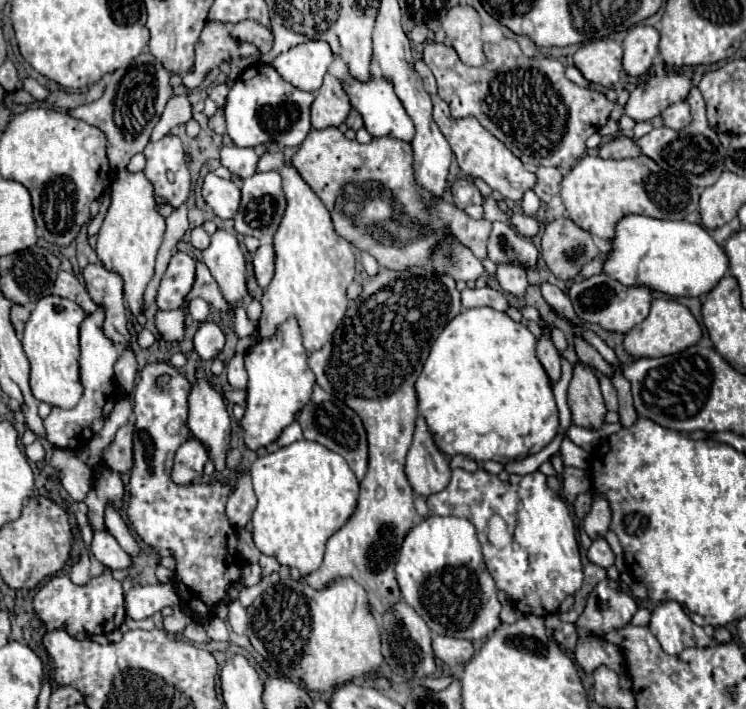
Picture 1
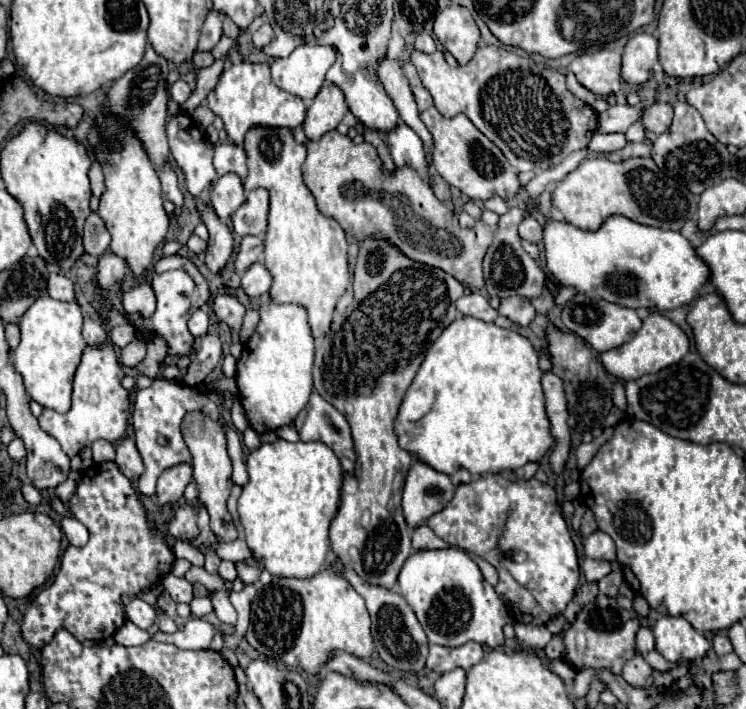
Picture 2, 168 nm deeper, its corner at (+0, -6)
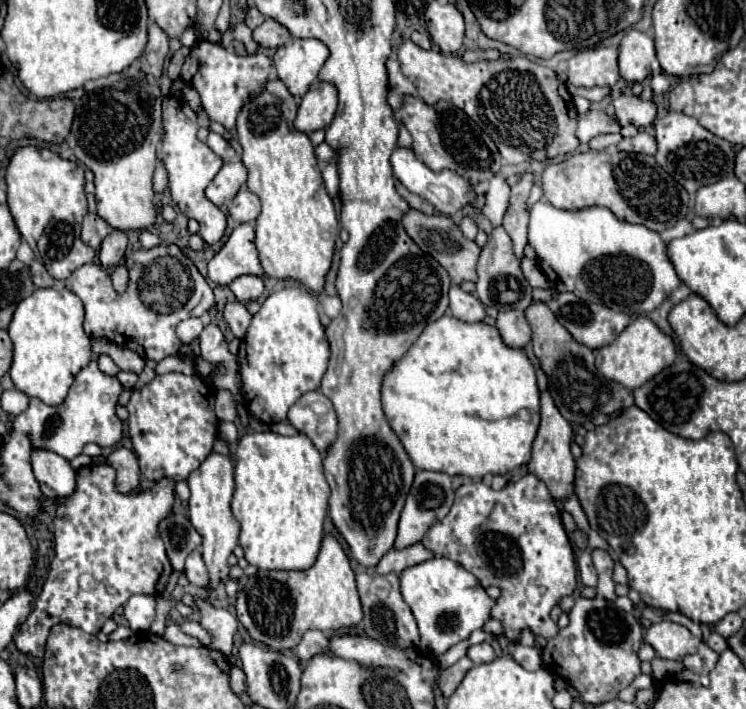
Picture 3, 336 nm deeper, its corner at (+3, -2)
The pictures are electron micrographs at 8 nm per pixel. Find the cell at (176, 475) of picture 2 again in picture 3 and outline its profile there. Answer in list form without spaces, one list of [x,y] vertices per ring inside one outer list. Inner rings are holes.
[[[93,464],[87,468],[81,468],[79,472],[79,490],[75,494],[61,502],[57,506],[55,516],[55,558],[51,562],[49,576],[45,580],[45,592],[37,596],[35,610],[31,616],[19,626],[19,632],[15,634],[15,646],[19,652],[29,654],[33,658],[43,658],[45,654],[45,642],[49,636],[49,630],[55,624],[67,624],[81,628],[87,634],[97,634],[107,618],[113,616],[113,612],[123,606],[129,596],[133,594],[149,594],[159,596],[167,580],[173,572],[163,540],[157,534],[157,524],[161,518],[165,518],[171,512],[173,498],[175,498],[175,482],[169,478],[163,478],[157,488],[133,492],[133,494],[121,494],[115,490],[115,470],[109,464]]]

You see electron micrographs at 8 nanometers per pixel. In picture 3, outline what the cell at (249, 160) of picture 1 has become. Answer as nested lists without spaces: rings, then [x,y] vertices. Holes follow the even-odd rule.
[[[209,130],[207,146],[209,146],[217,156],[221,156],[225,162],[231,162],[231,160],[235,158],[235,150],[233,150],[233,146],[231,146],[221,134],[217,134],[217,132],[213,132],[213,130]]]

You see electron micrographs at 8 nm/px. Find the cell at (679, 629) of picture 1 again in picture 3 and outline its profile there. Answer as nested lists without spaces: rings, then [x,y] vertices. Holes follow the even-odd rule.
[[[671,620],[653,624],[645,634],[645,642],[665,660],[681,660],[687,654],[695,654],[699,646],[699,640],[685,626]]]

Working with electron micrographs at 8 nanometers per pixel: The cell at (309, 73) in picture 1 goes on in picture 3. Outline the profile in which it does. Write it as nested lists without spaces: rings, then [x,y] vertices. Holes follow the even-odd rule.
[[[299,40],[277,48],[273,62],[279,80],[293,96],[305,96],[311,82],[317,78],[323,62],[329,58],[329,50],[321,40]]]

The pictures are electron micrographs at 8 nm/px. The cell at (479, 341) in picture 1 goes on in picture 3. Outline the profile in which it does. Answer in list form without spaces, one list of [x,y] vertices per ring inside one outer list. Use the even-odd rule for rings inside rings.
[[[451,314],[441,316],[433,324],[427,324],[427,328],[421,332],[421,336],[415,340],[415,344],[407,350],[407,354],[401,360],[397,360],[391,366],[391,370],[385,374],[383,386],[381,386],[381,400],[385,402],[383,410],[385,410],[385,416],[387,416],[389,424],[391,424],[391,428],[395,430],[395,434],[399,436],[399,440],[403,442],[407,454],[411,456],[413,464],[419,470],[445,472],[449,476],[483,478],[487,474],[501,474],[501,476],[505,476],[513,468],[519,468],[519,466],[523,466],[523,464],[527,464],[531,460],[531,444],[533,444],[535,434],[537,434],[537,428],[539,428],[539,390],[537,390],[535,368],[533,368],[531,360],[527,358],[527,354],[523,350],[507,348],[503,344],[501,334],[499,334],[499,330],[495,326],[489,326],[485,322],[467,324],[467,322],[457,320]]]

